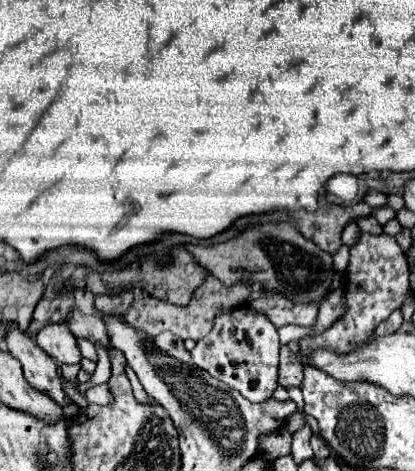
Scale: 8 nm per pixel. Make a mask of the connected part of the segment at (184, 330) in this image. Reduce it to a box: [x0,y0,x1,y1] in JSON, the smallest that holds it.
[125,272,251,340]

